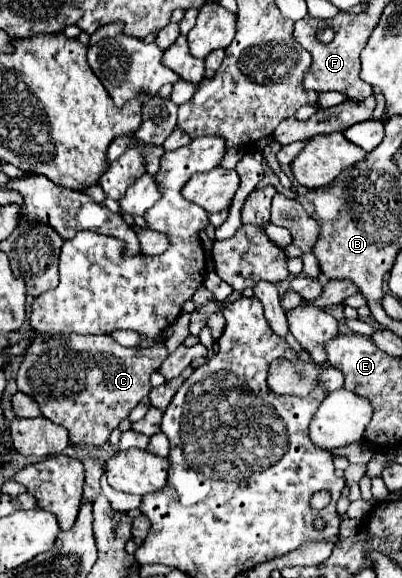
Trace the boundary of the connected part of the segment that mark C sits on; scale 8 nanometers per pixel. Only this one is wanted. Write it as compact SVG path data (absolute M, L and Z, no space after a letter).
M70 333L70 335L48 335L48 337L46 335L36 335L36 339L28 347L28 351L24 353L22 365L20 365L18 375L16 375L16 385L18 385L18 389L22 393L30 395L40 405L40 411L42 411L44 417L48 417L50 421L56 421L58 425L62 425L62 427L68 429L70 443L72 445L78 445L78 447L82 447L82 445L96 445L98 447L98 445L102 445L102 443L108 441L112 429L116 429L120 425L120 421L130 415L130 411L134 409L134 405L140 403L148 395L148 391L152 387L150 385L150 375L152 375L152 371L158 369L158 365L162 365L162 361L166 357L168 357L168 351L166 351L166 345L164 343L158 343L154 347L134 347L134 349L128 349L128 347L122 347L120 343L116 343L110 335L78 335L78 333Z

